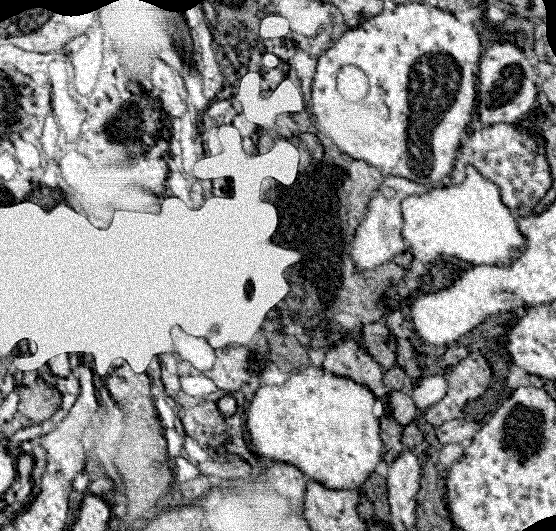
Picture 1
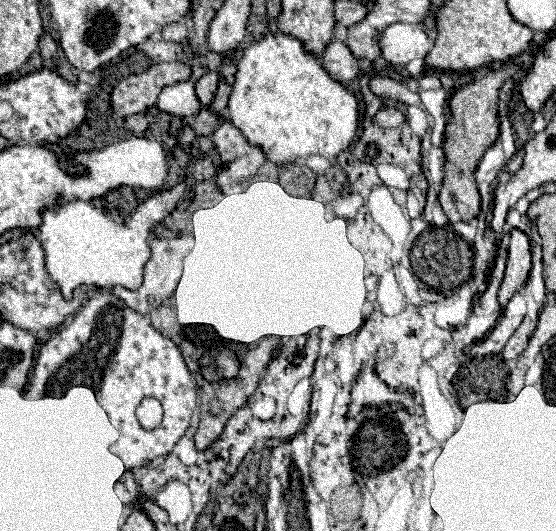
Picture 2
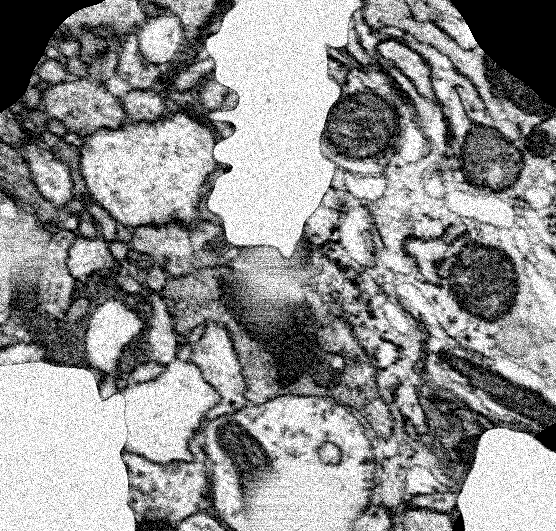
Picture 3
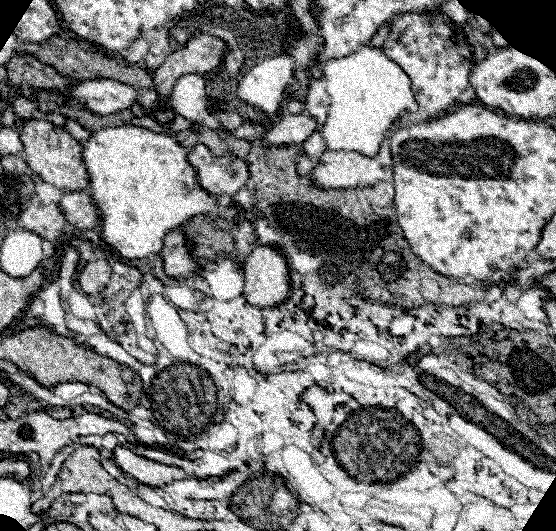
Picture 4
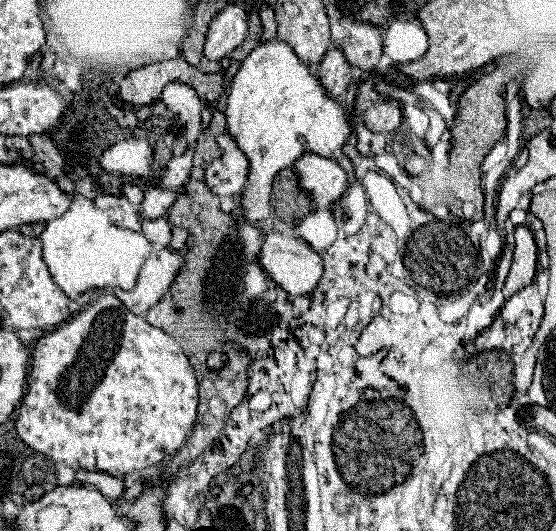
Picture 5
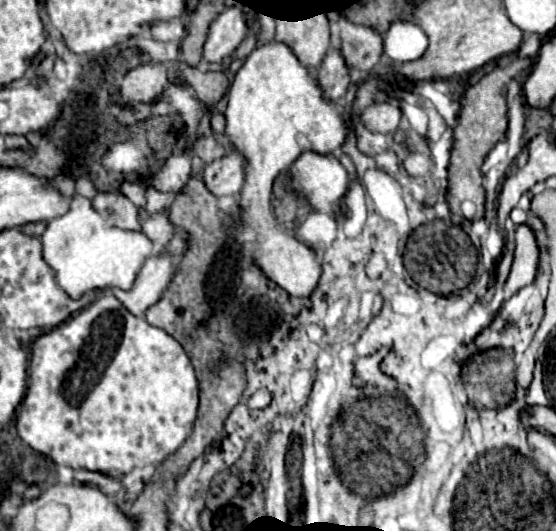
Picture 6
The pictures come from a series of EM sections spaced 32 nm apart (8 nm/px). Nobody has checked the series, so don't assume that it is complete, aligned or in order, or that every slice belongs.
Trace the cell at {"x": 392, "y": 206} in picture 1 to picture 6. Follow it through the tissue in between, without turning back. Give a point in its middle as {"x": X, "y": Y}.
{"x": 155, "y": 274}

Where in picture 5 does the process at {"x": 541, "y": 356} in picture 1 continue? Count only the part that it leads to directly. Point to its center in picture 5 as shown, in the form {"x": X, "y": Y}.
{"x": 35, "y": 109}

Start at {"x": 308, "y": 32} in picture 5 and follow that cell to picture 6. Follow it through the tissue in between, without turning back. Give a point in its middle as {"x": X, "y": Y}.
{"x": 306, "y": 31}

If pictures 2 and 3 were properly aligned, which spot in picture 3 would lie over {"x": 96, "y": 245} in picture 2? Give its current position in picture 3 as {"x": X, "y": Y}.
{"x": 161, "y": 407}

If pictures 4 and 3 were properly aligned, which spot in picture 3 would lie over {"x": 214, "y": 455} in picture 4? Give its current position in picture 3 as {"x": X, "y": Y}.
{"x": 424, "y": 129}

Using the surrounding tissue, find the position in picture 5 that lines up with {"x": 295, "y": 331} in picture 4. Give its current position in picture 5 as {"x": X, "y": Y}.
{"x": 324, "y": 316}

